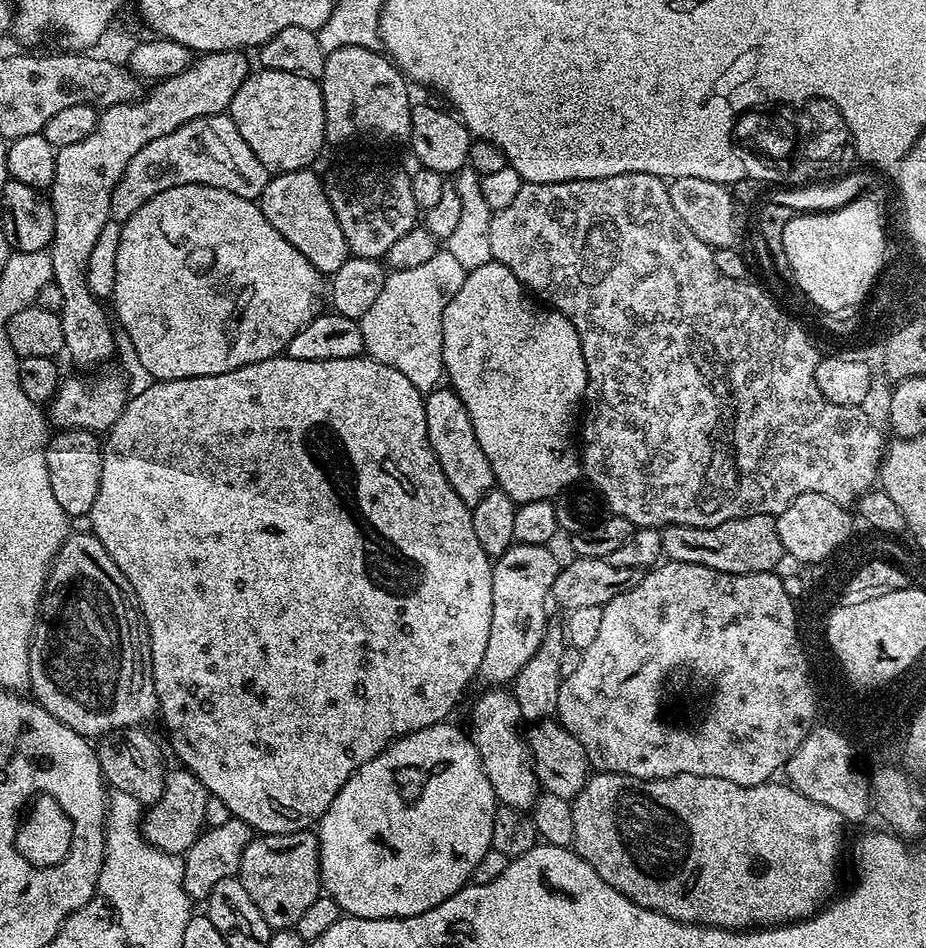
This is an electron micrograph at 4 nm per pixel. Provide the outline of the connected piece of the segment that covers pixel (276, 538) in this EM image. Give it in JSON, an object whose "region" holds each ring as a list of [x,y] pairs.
{"region":[[[281,354],[257,364],[247,364],[226,374],[183,376],[181,380],[157,380],[148,390],[129,399],[118,422],[114,422],[114,426],[108,429],[102,447],[102,482],[98,486],[98,498],[94,498],[94,506],[90,513],[91,535],[97,536],[102,546],[106,546],[118,570],[126,574],[130,586],[136,591],[138,607],[146,625],[148,650],[152,657],[152,677],[160,703],[158,716],[159,719],[164,719],[164,724],[168,727],[168,736],[172,739],[172,748],[180,759],[179,763],[200,779],[209,796],[222,798],[226,810],[230,810],[235,819],[246,822],[249,828],[266,836],[281,836],[301,829],[311,829],[328,809],[330,802],[334,802],[338,790],[342,790],[344,783],[363,764],[373,760],[383,748],[387,748],[400,737],[447,721],[451,717],[448,715],[455,710],[460,695],[468,688],[468,683],[477,677],[482,658],[486,654],[486,641],[490,639],[492,617],[493,561],[486,554],[486,550],[482,550],[478,537],[474,535],[474,522],[469,505],[464,504],[462,498],[458,498],[458,494],[454,494],[454,486],[446,482],[446,474],[442,474],[442,466],[438,466],[438,458],[426,434],[424,396],[416,389],[414,382],[410,382],[410,378],[398,374],[394,366],[386,366],[364,354],[354,358],[334,358],[322,362],[302,362]]]}

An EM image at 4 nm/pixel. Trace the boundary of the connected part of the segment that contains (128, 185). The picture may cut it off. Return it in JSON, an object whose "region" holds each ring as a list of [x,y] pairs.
{"region":[[[231,115],[194,118],[170,134],[154,138],[154,142],[142,146],[142,150],[130,158],[122,178],[112,191],[110,216],[117,222],[128,220],[134,210],[154,198],[154,194],[162,194],[162,190],[183,184],[218,186],[222,190],[230,190],[230,194],[238,194],[238,198],[259,201],[269,179],[268,169],[258,162],[254,150],[246,146],[246,138],[238,134],[238,126],[234,126]]]}

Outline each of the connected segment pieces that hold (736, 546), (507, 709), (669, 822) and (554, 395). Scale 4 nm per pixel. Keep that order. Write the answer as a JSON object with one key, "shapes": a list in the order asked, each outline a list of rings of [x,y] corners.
{"shapes":[[[[766,514],[734,518],[713,528],[669,524],[662,531],[662,546],[668,560],[690,562],[694,566],[710,566],[710,570],[722,570],[726,574],[770,572],[779,569],[780,559],[786,556],[778,538],[776,517]]],[[[496,686],[484,690],[472,708],[472,728],[470,735],[476,745],[486,778],[494,790],[497,801],[503,807],[517,810],[531,809],[541,791],[540,781],[536,779],[536,765],[532,762],[530,745],[522,735],[522,721],[518,702],[511,691]]],[[[596,772],[589,775],[588,780],[584,784],[584,789],[572,800],[572,813],[574,814],[574,838],[572,839],[574,850],[586,861],[590,866],[594,866],[594,870],[598,874],[598,878],[602,878],[602,882],[606,882],[610,886],[614,886],[614,890],[618,890],[618,894],[622,894],[630,902],[634,902],[638,906],[642,906],[646,910],[654,910],[658,914],[668,916],[672,920],[677,920],[683,924],[699,924],[702,928],[731,928],[733,930],[755,930],[758,928],[775,928],[777,926],[787,926],[794,924],[798,920],[807,920],[816,915],[821,908],[825,907],[833,899],[836,888],[836,863],[840,860],[840,847],[844,844],[844,828],[845,821],[838,814],[838,810],[830,810],[830,806],[822,806],[822,802],[814,802],[810,798],[806,798],[801,792],[795,790],[787,783],[769,782],[767,784],[759,784],[758,786],[738,786],[734,782],[726,782],[726,778],[702,778],[694,774],[682,774],[674,778],[662,778],[661,780],[639,780],[633,776],[623,776],[617,772]]],[[[495,262],[478,266],[477,269],[469,271],[465,275],[462,290],[458,290],[458,294],[454,294],[454,298],[450,298],[450,302],[442,314],[442,358],[447,383],[455,392],[459,392],[462,406],[466,406],[466,414],[470,416],[470,422],[474,428],[474,438],[478,438],[478,446],[482,446],[482,454],[486,454],[486,458],[490,458],[490,466],[494,470],[496,484],[506,494],[510,494],[510,498],[515,500],[517,505],[535,500],[552,500],[565,491],[563,488],[567,484],[574,483],[578,478],[581,479],[582,460],[578,455],[577,441],[576,444],[572,441],[572,427],[575,424],[577,427],[577,416],[588,391],[588,371],[586,370],[586,358],[582,354],[582,342],[578,338],[578,330],[574,330],[574,326],[561,312],[533,299],[519,278],[510,270],[506,270],[506,266]]]]}

